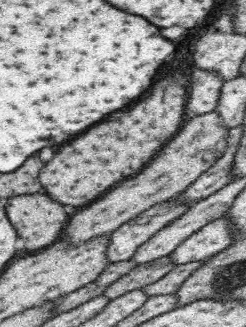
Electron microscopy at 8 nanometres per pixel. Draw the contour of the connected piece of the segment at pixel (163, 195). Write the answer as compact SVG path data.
M215 110L191 119L177 133L177 137L173 137L173 141L169 141L169 145L165 145L165 149L161 149L161 153L153 157L149 165L145 165L141 173L113 185L113 189L105 193L101 199L93 201L85 209L79 209L65 225L63 239L67 241L67 248L78 246L96 237L107 236L146 209L171 200L177 193L181 193L191 181L195 181L203 171L207 171L215 163L215 159L225 151L228 129L221 126L219 121L221 118Z

